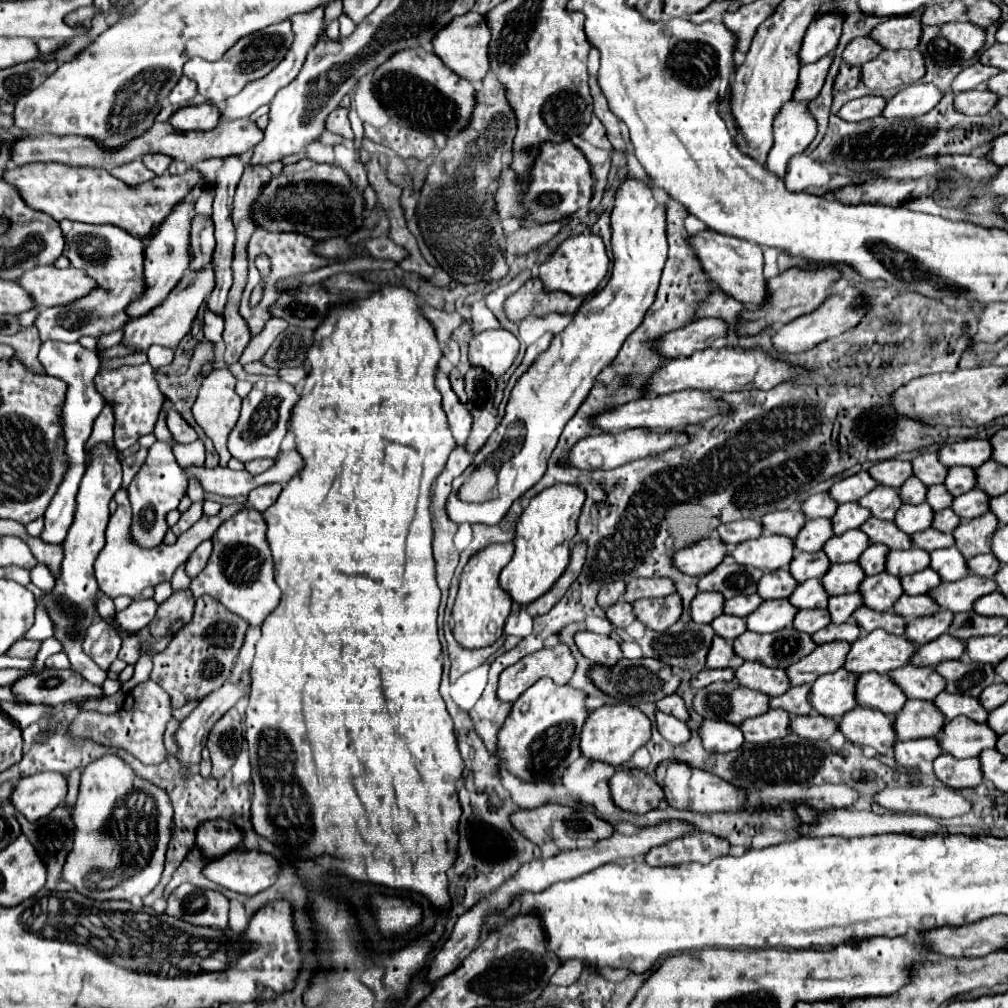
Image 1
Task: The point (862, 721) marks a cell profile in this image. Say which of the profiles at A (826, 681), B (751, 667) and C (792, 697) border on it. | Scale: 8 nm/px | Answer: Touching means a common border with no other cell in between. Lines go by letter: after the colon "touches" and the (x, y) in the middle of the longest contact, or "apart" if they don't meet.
A: touches (847, 712)
B: apart
C: apart

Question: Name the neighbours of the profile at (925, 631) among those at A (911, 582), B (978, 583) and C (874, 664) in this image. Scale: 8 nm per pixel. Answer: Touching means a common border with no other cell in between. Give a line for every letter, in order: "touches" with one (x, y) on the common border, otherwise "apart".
A: apart
B: touches (948, 610)
C: touches (911, 640)

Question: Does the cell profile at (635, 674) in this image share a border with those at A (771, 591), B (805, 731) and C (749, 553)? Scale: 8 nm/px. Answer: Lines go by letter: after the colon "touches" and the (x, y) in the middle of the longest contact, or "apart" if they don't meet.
A: apart
B: apart
C: apart

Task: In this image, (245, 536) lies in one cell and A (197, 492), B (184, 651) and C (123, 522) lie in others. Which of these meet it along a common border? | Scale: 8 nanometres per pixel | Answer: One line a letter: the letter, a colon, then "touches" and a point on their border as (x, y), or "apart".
A: apart
B: touches (224, 607)
C: touches (228, 518)

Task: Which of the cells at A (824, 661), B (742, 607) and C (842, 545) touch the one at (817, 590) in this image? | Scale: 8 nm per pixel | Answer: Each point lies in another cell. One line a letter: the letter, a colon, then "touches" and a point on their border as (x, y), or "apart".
A: apart
B: apart
C: apart

